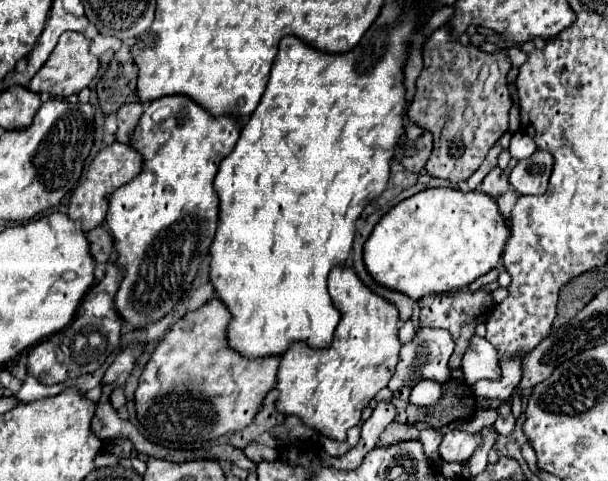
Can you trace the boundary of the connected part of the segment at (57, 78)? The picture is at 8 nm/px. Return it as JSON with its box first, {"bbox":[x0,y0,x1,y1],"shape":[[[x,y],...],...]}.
{"bbox":[28,31,100,97],"shape":[[[68,31],[60,37],[56,51],[52,51],[44,67],[32,77],[28,89],[38,91],[38,93],[70,97],[74,93],[80,93],[84,87],[88,87],[90,81],[98,75],[98,71],[100,71],[100,59],[90,53],[90,39],[84,33]]]}

